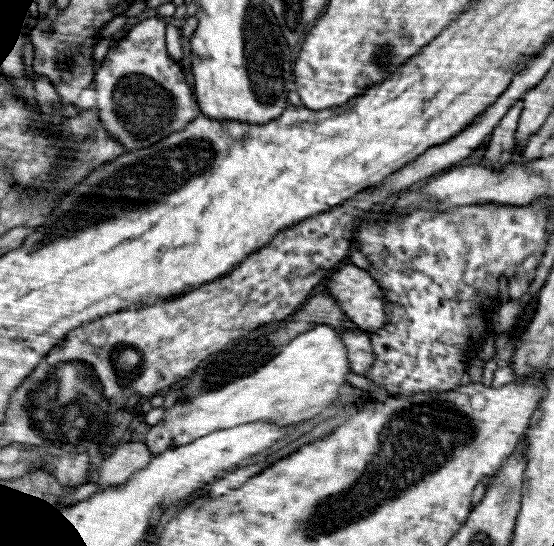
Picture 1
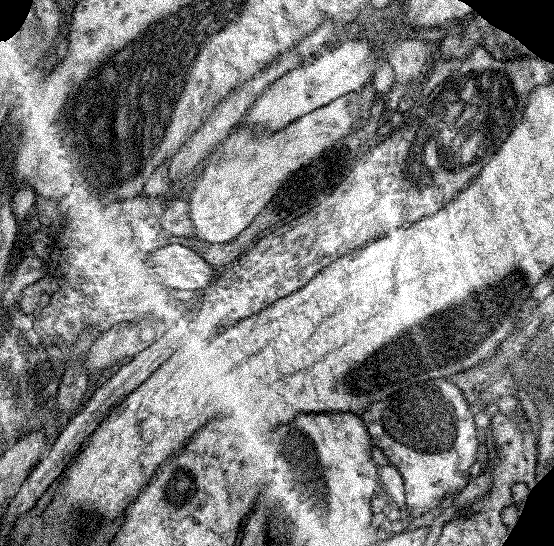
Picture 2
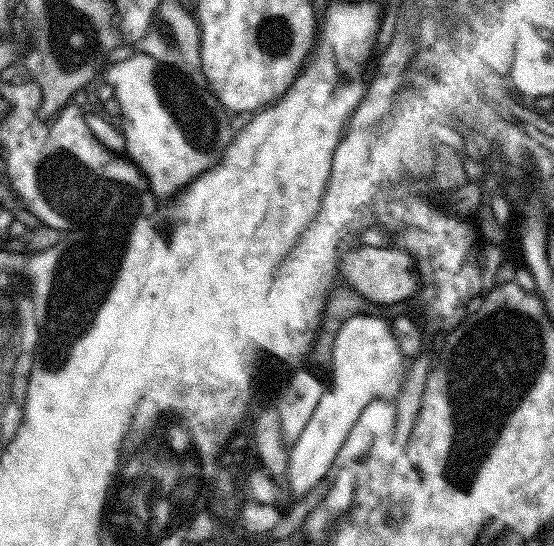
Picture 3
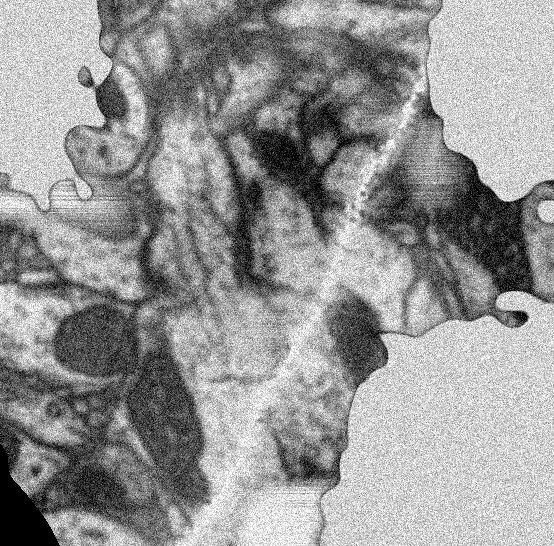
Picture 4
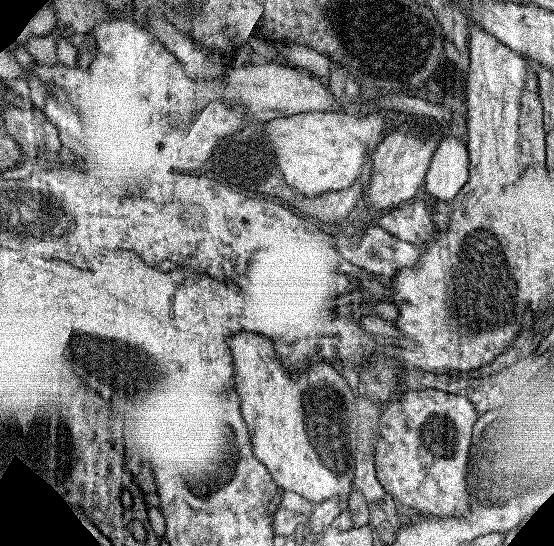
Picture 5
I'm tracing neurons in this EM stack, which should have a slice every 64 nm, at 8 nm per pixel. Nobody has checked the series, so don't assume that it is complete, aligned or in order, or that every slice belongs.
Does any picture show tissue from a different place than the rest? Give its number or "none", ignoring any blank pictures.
none

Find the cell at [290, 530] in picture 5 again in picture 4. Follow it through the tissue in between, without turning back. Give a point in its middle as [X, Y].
[34, 277]

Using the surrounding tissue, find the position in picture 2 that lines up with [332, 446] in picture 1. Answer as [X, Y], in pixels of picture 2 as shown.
[226, 84]

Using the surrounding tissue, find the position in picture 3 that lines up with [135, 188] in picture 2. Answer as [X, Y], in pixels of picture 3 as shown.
[447, 341]

